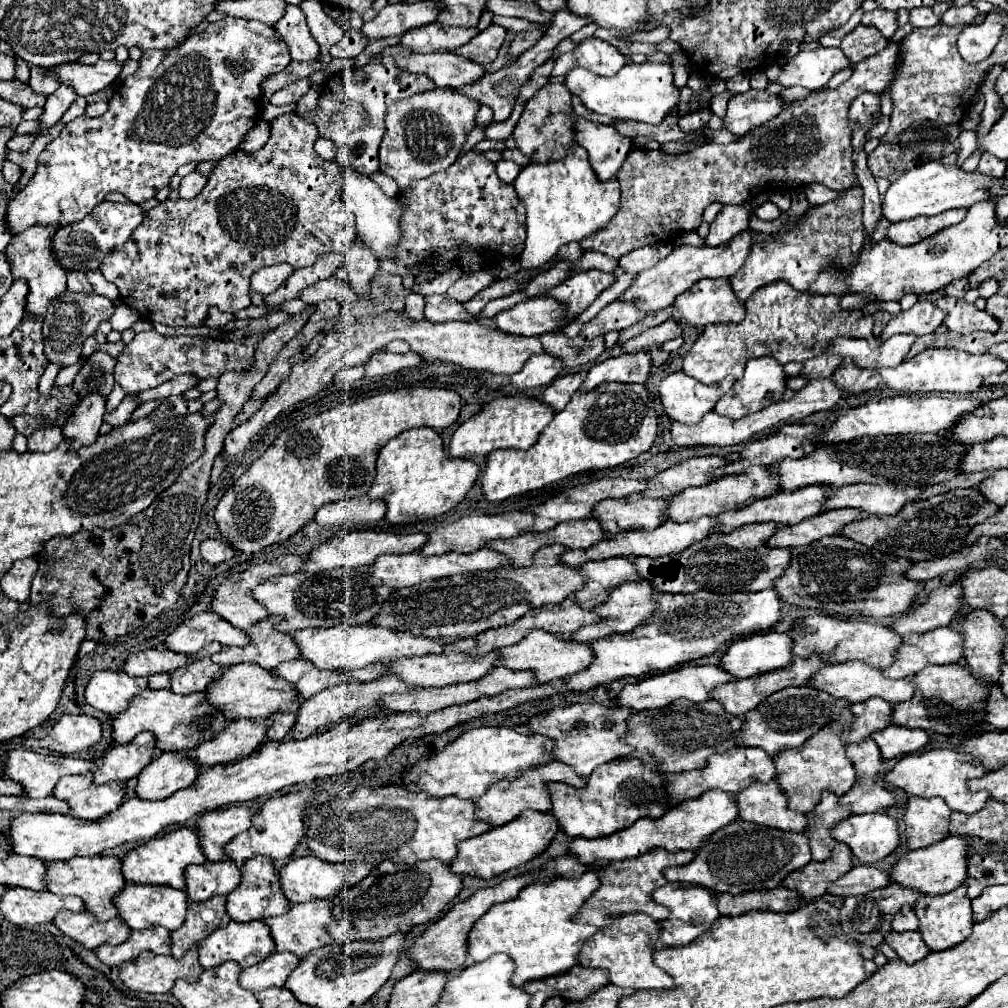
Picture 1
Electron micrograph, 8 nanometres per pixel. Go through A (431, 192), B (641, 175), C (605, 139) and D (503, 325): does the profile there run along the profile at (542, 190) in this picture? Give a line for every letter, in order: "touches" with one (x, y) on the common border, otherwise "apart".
A: touches (525, 218)
B: touches (612, 217)
C: touches (592, 167)
D: apart

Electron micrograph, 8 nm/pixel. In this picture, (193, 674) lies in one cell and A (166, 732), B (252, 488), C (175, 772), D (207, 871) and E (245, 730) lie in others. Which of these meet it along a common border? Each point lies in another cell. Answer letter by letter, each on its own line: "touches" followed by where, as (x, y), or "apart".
A: touches (186, 693)
B: apart
C: apart
D: apart
E: apart

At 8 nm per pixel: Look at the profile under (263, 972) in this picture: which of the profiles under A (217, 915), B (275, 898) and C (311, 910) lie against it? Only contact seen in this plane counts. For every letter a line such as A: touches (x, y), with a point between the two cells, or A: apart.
A: apart
B: apart
C: touches (290, 952)

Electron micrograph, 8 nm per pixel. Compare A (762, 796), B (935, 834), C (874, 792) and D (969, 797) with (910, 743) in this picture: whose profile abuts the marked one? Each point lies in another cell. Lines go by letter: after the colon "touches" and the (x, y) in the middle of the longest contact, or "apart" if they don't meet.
A: apart
B: apart
C: touches (877, 747)
D: touches (910, 753)

